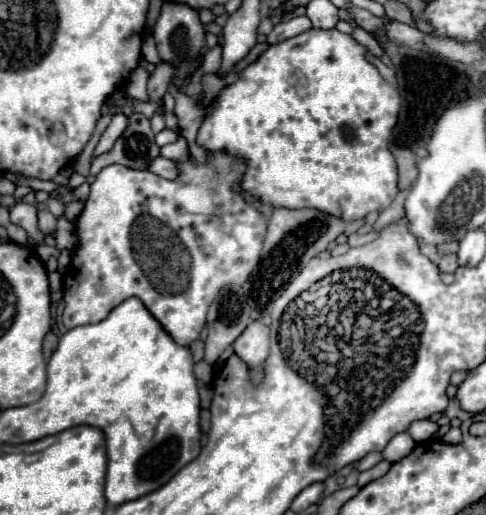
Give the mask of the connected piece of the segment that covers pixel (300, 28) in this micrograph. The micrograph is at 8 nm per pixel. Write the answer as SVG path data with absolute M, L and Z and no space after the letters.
M297 16L297 18L291 18L287 22L277 24L271 30L271 34L267 36L267 42L269 44L279 44L279 42L283 42L287 38L293 38L293 36L297 36L301 32L307 32L309 28L311 28L311 20L307 16Z

